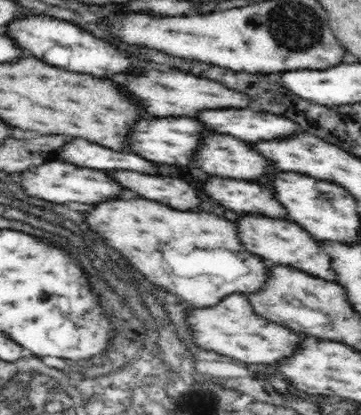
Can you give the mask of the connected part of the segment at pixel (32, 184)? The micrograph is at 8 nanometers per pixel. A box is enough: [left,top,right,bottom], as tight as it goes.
[21,162,123,204]

